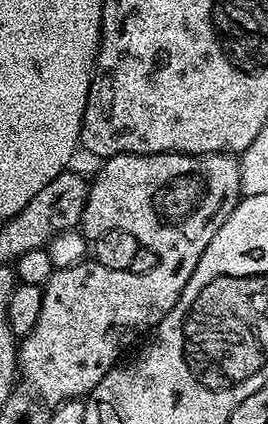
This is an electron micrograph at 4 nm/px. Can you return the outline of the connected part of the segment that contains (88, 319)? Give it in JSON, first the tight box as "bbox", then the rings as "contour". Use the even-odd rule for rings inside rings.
{"bbox":[17,151,241,405],"contour":[[[167,151],[164,154],[112,155],[108,156],[102,163],[104,164],[98,171],[95,179],[92,178],[88,186],[86,207],[82,211],[80,219],[79,230],[81,234],[87,240],[93,241],[97,237],[101,237],[101,234],[107,233],[112,229],[122,229],[127,233],[131,233],[133,237],[137,237],[140,246],[150,249],[158,257],[159,264],[157,267],[149,269],[149,273],[105,269],[105,265],[94,261],[82,261],[69,268],[52,270],[51,276],[48,277],[46,283],[42,286],[41,313],[37,313],[37,321],[33,325],[33,329],[27,335],[22,336],[21,342],[17,347],[17,367],[21,372],[22,378],[23,375],[27,378],[28,385],[32,387],[28,388],[47,405],[64,403],[70,399],[83,399],[90,395],[91,390],[107,376],[111,368],[124,358],[123,350],[130,343],[137,342],[139,335],[145,334],[147,330],[148,334],[158,324],[159,320],[165,317],[165,313],[169,313],[169,309],[173,309],[173,305],[177,301],[177,297],[181,297],[181,293],[185,289],[185,285],[189,281],[193,269],[197,269],[197,261],[201,257],[201,253],[205,253],[209,241],[213,241],[213,233],[217,233],[219,225],[225,222],[229,217],[229,213],[233,213],[233,209],[238,205],[241,198],[239,189],[239,161],[234,155],[179,155],[176,151]]]}

